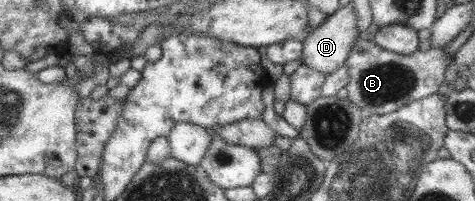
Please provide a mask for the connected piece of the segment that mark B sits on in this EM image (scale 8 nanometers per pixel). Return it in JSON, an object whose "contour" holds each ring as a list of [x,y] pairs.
{"contour":[[[365,34],[360,36],[352,43],[344,62],[349,74],[349,81],[345,85],[346,98],[364,116],[369,116],[391,113],[412,101],[430,97],[444,84],[445,68],[452,58],[446,56],[442,49],[431,47],[425,52],[417,50],[403,56],[382,50]]]}

